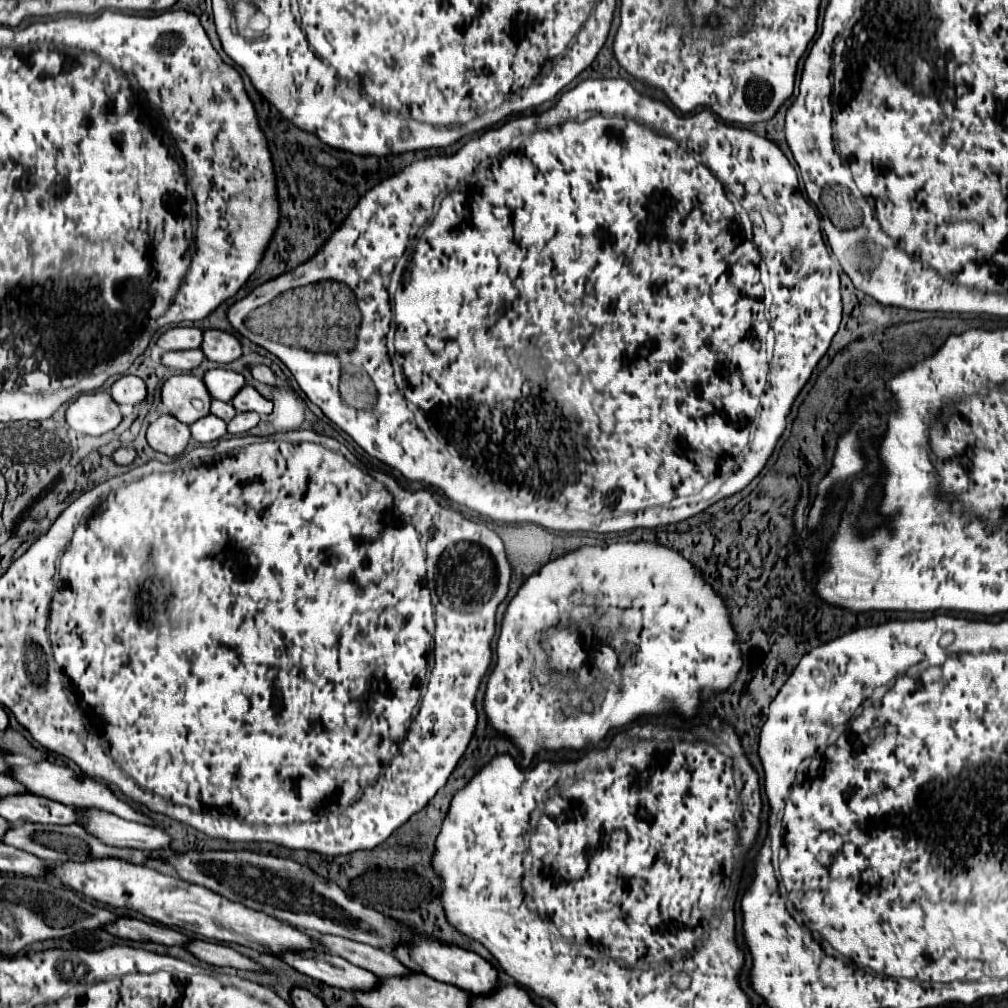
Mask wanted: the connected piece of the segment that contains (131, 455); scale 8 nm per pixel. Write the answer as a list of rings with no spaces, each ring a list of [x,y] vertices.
[[[120,446],[114,452],[114,462],[116,464],[132,464],[134,458],[136,458],[136,450],[132,446]]]

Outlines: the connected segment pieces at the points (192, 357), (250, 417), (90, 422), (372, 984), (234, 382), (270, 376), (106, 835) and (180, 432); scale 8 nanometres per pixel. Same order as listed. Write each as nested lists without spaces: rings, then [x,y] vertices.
[[[200,348],[196,350],[178,350],[178,352],[164,352],[162,354],[162,364],[172,368],[172,370],[180,370],[180,372],[188,372],[194,370],[196,366],[200,366],[204,360],[204,352]]]
[[[240,412],[234,416],[234,420],[228,422],[228,432],[230,434],[246,434],[258,424],[260,416],[256,412]]]
[[[110,392],[80,394],[66,412],[68,426],[88,436],[102,436],[122,422],[122,412]]]
[[[284,954],[282,962],[314,980],[350,992],[370,992],[382,982],[372,972],[332,954]]]
[[[226,368],[208,370],[204,376],[204,382],[210,394],[224,402],[230,402],[246,386],[246,378],[242,374],[234,370],[226,370]]]
[[[254,366],[254,368],[252,368],[252,376],[254,376],[258,382],[270,384],[270,386],[276,386],[276,384],[278,384],[276,374],[274,374],[268,366]]]
[[[84,808],[78,810],[82,818],[90,818],[88,834],[94,834],[102,842],[110,846],[118,846],[123,850],[168,850],[172,838],[162,830],[154,826],[144,826],[138,822],[122,820],[114,814],[106,814],[98,808]]]
[[[160,414],[150,426],[148,426],[148,444],[164,452],[168,456],[178,456],[186,450],[190,442],[190,426],[174,418],[172,414]]]

